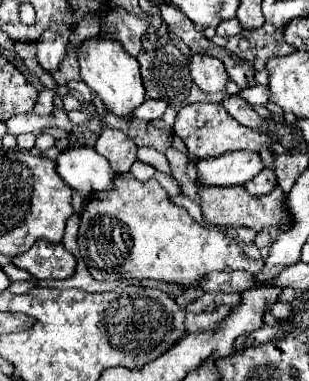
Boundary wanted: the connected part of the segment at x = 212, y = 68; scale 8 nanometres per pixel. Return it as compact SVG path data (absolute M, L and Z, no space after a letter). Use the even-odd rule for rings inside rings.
M191 52L189 54L189 72L191 72L193 84L197 84L205 94L221 92L227 84L227 72L225 72L223 62L213 56L207 56L207 54Z

